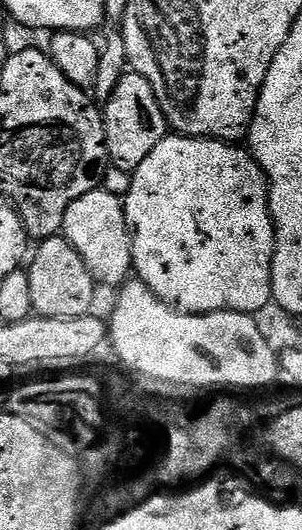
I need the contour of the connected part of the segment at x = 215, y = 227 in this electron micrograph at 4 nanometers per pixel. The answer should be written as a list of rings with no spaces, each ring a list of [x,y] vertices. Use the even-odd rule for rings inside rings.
[[[172,133],[161,139],[130,175],[131,187],[123,198],[123,211],[131,232],[134,273],[161,301],[185,314],[235,310],[253,316],[273,302],[271,260],[275,225],[267,202],[267,178],[250,149],[241,147],[217,138],[188,138]]]

